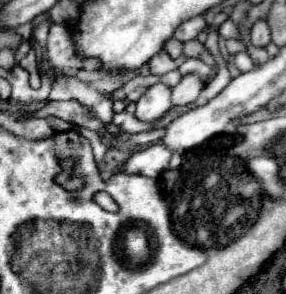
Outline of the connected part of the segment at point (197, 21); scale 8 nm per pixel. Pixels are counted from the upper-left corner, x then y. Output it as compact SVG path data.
M193 16L185 22L181 22L173 34L173 38L177 38L179 42L189 42L189 40L195 40L197 34L207 26L205 18L203 16Z

